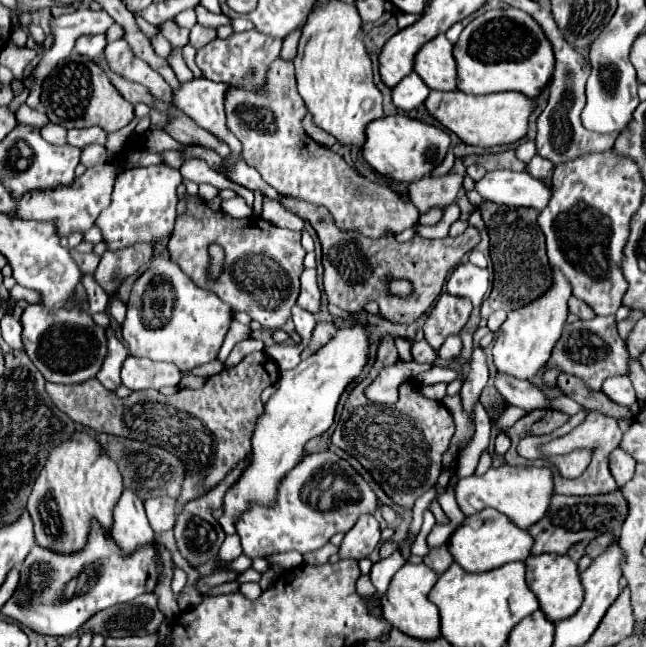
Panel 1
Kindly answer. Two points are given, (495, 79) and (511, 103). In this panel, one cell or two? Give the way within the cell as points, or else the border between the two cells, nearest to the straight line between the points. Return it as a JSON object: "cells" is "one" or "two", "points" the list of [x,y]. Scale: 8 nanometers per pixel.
{"cells":"two","points":[[457,89],[460,92],[473,95],[516,91],[517,93],[525,94],[525,97],[532,97],[533,99],[537,97]]}

